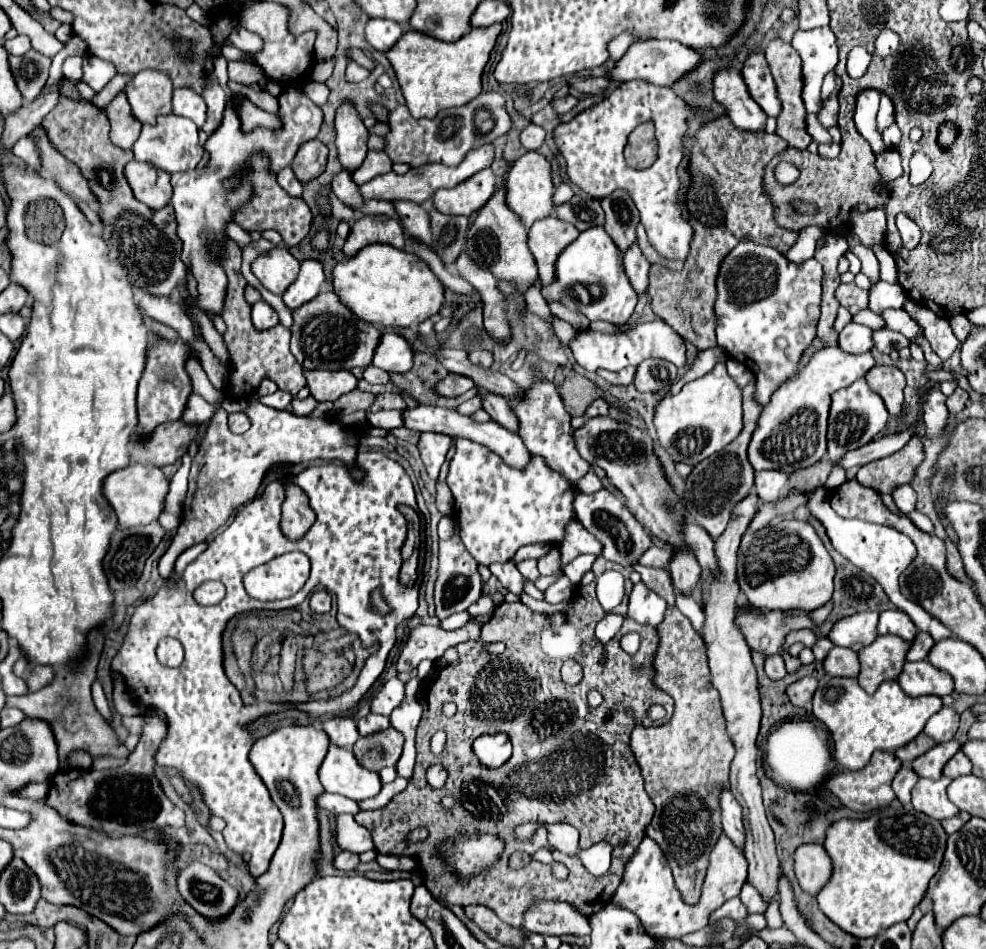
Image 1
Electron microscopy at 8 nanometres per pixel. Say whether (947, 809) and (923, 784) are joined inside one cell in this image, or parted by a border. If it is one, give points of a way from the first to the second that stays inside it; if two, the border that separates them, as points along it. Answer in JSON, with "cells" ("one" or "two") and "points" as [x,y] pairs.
{"cells":"one","points":[[927,798]]}

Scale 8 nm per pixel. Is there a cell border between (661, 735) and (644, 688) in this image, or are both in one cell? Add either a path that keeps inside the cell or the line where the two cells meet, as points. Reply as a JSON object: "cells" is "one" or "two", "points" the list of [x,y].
{"cells":"two","points":[[631,733],[638,724],[642,724],[645,727],[656,727],[657,725],[669,722],[675,712],[673,698],[656,686],[656,667],[654,663]]}

